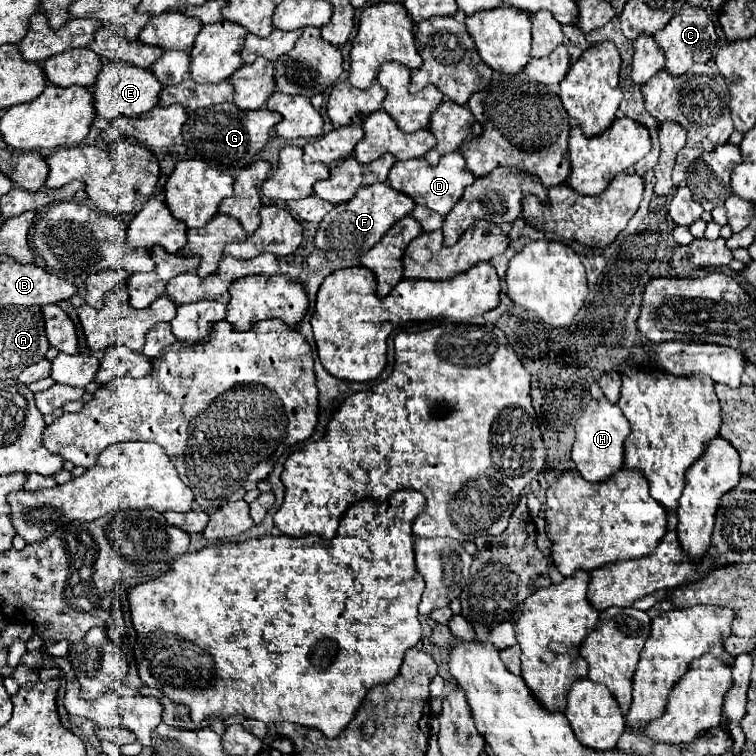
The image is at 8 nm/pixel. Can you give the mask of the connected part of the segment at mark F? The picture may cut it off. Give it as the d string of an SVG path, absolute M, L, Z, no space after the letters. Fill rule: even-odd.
M371 184L371 186L363 186L357 190L357 196L353 198L353 202L343 202L337 204L319 224L317 234L315 234L315 248L327 252L327 254L335 254L337 258L343 260L345 266L357 266L359 256L373 248L379 238L391 228L391 224L403 216L407 216L409 212L413 212L415 202L411 198L405 198L403 194L397 194L397 190L393 190L389 184Z

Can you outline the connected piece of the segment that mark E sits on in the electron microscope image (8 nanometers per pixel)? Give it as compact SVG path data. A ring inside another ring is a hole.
M105 62L99 72L99 78L93 86L95 112L99 118L105 118L105 120L113 120L121 114L131 116L131 118L141 116L157 106L161 88L163 88L161 82L157 82L153 72L147 68L139 68L129 62Z

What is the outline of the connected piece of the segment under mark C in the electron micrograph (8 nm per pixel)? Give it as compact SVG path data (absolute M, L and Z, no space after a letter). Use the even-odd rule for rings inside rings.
M685 4L679 10L679 14L669 20L669 24L665 28L657 30L655 40L665 52L665 58L667 58L665 60L665 68L671 74L685 74L695 62L707 62L711 58L711 48L715 48L717 34L715 34L713 22L709 20L707 12L701 6Z

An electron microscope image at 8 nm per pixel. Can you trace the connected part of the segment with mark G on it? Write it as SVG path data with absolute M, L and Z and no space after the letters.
M225 102L189 112L181 142L195 152L195 158L209 162L209 166L217 166L225 172L241 170L255 162L255 154L267 144L277 122L281 122L281 114L273 114L271 110L241 110L239 106L233 106L233 102Z

